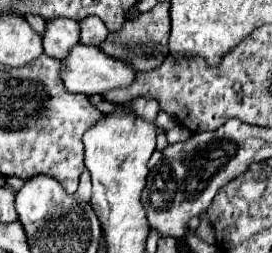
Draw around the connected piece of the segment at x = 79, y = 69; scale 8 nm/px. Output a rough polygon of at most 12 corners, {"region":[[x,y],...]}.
{"region":[[75,45],[61,59],[67,93],[103,93],[133,83],[135,71]]}

